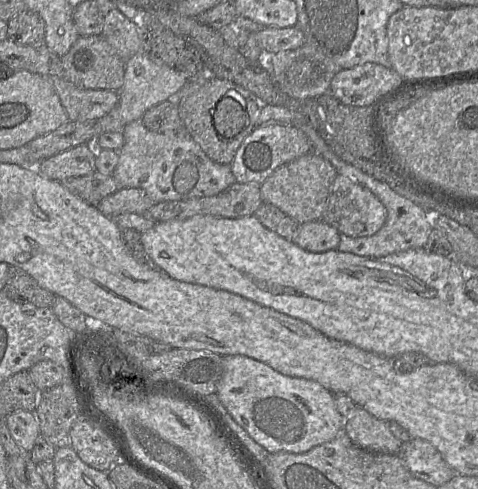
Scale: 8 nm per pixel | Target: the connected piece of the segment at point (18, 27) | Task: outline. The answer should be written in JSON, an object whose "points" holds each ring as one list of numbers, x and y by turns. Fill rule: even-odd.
{"points":[[25,9,8,22,7,39,19,45,44,43,45,23,35,12]]}

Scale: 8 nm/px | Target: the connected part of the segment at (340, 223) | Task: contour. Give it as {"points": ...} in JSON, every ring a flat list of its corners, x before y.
{"points":[[338,174,331,187,322,220,336,228,340,234,365,237,377,233,384,225,387,210,382,202,366,187]]}

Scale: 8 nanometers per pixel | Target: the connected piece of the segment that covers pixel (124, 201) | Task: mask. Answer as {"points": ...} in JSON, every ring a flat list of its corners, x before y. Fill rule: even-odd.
{"points":[[123,188,103,198,96,207,109,218,124,213,143,214,155,205,154,201,140,188]]}

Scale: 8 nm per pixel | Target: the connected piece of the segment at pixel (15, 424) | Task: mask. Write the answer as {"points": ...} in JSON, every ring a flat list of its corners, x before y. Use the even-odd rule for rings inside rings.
{"points":[[16,410,5,418,12,438,25,451,31,451,40,435,40,423,35,411]]}

